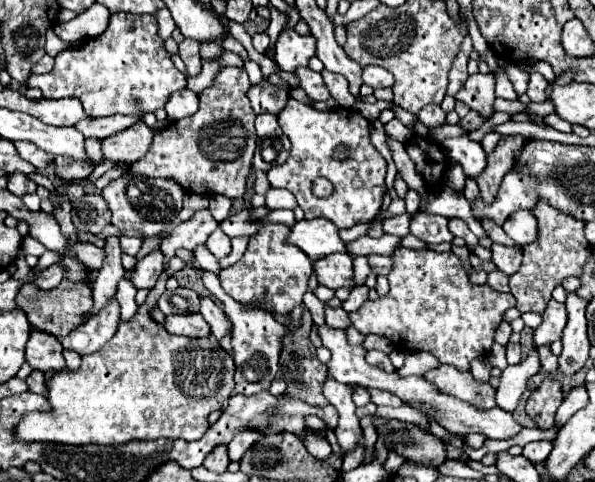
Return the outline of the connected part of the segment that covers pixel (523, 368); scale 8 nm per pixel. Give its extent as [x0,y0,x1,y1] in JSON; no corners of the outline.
[496,350,540,412]

